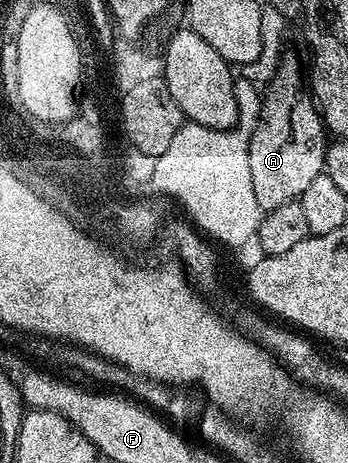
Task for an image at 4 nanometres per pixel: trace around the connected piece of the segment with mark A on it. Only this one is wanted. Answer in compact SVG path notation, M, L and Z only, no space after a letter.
M281 56L271 81L267 82L260 116L256 118L252 138L248 141L250 179L254 179L254 199L258 199L260 210L267 211L282 207L282 203L299 201L306 187L324 173L324 137L324 120L316 112L316 105L306 88L301 58L299 61L296 57Z

